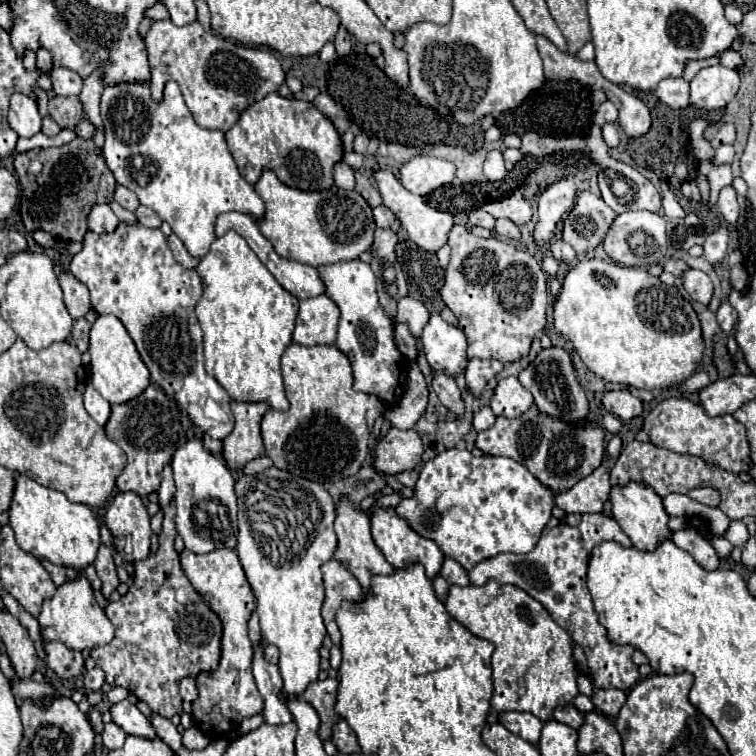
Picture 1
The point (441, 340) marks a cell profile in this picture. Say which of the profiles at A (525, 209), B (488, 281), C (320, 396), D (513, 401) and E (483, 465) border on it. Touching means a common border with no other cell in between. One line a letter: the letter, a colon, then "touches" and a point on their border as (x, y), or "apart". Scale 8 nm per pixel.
A: apart
B: touches (466, 341)
C: apart
D: apart
E: apart

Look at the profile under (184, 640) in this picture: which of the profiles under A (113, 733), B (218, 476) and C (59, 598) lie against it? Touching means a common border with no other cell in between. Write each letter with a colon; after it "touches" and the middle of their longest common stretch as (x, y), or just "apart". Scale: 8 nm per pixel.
A: apart
B: touches (174, 517)
C: touches (113, 627)

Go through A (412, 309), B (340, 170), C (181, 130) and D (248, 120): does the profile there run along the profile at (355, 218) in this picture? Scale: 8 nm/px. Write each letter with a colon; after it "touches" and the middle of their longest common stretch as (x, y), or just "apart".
A: apart
B: touches (343, 188)
C: touches (262, 200)
D: touches (289, 185)

